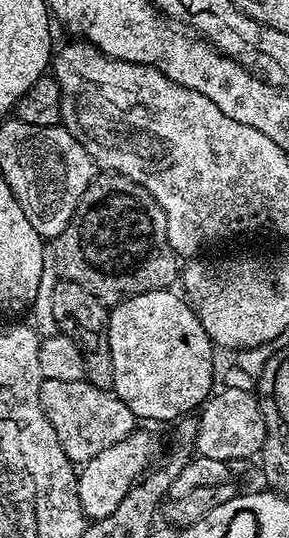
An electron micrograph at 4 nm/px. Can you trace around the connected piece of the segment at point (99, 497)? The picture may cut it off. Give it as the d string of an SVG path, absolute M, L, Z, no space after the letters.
M137 428L119 444L111 444L111 448L103 448L99 456L84 463L77 476L77 495L81 511L84 512L86 519L96 520L111 516L111 512L119 508L119 500L123 500L123 496L131 492L136 482L149 473L162 454L163 438L161 442L159 435Z

